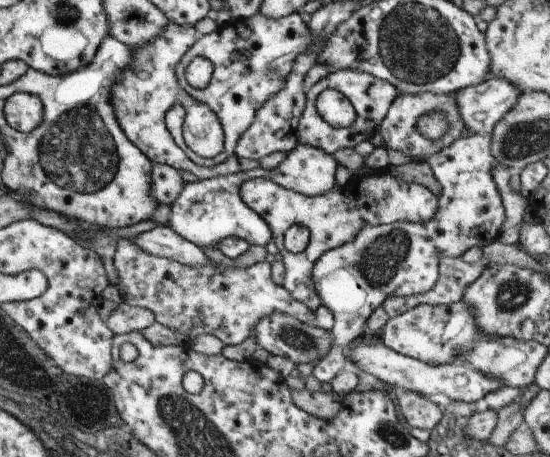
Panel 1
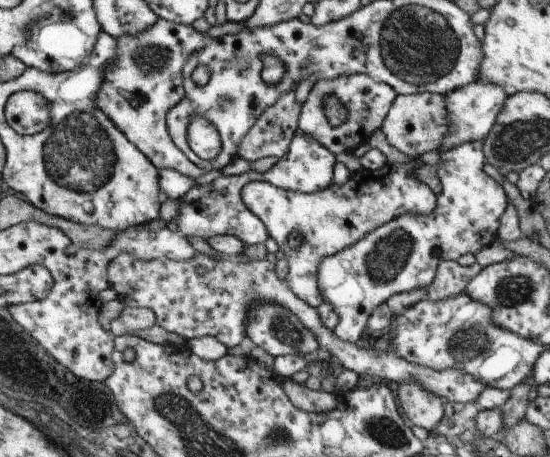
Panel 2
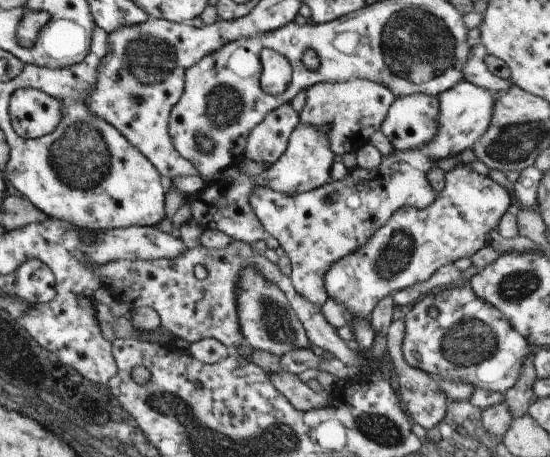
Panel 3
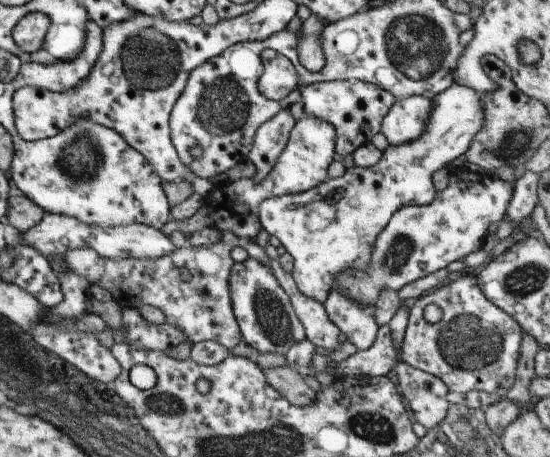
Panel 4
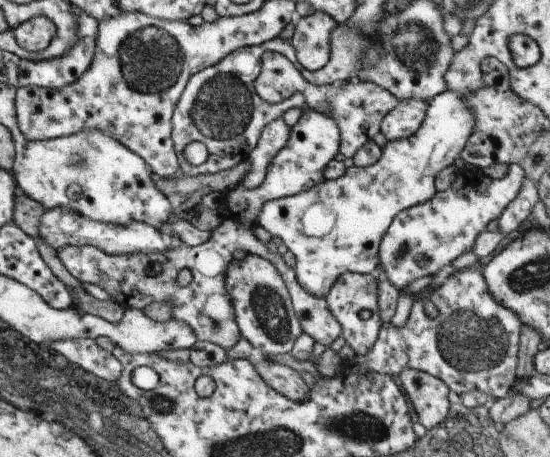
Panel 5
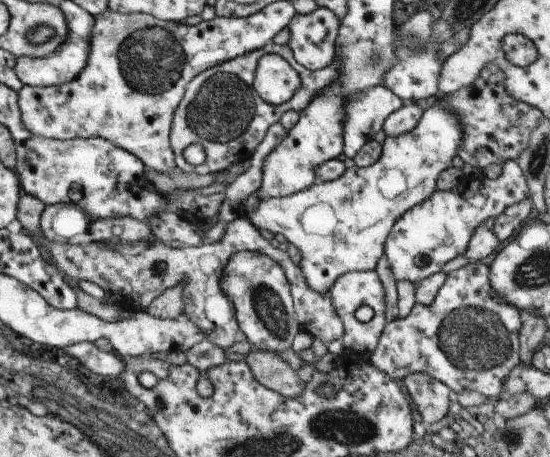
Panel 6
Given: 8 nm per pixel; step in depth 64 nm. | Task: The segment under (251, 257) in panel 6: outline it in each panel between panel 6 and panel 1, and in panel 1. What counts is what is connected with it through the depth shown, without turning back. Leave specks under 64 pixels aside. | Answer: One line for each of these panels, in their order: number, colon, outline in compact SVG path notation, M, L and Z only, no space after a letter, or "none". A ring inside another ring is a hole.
1: M271 314L269 318L263 318L255 326L255 340L259 348L265 348L273 356L283 356L291 360L293 364L317 364L329 354L329 348L333 346L333 334L323 328L313 328L311 324L303 324L297 318L285 316L285 314Z
2: M265 304L265 306L257 306L257 308L249 310L245 330L247 330L247 338L257 348L267 352L271 358L275 358L275 356L301 356L305 360L311 360L311 358L315 358L315 354L319 350L319 342L313 336L313 332L307 330L293 314L289 314L285 308L281 308L277 304Z
3: M247 268L241 272L237 286L237 318L241 324L241 336L253 346L253 350L269 352L275 356L283 356L289 350L311 350L311 342L293 308L285 300L285 294L269 284L257 270Z
4: M247 258L241 264L233 264L229 274L229 292L233 302L233 314L243 336L243 342L249 344L259 354L283 354L289 352L295 344L305 340L305 328L295 316L293 304L285 290L279 286L273 272L261 262Z
5: M253 254L245 256L239 262L231 260L225 272L225 290L231 296L237 328L253 348L261 350L265 358L293 350L293 342L303 330L293 310L285 282L269 260Z

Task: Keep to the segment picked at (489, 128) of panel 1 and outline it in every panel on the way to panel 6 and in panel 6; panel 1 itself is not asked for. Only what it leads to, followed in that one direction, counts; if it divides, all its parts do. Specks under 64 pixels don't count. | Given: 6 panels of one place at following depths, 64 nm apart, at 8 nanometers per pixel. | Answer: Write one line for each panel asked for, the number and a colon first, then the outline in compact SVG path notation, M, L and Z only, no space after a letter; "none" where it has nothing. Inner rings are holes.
2: M479 80L445 94L445 106L447 106L447 114L449 114L449 134L443 138L441 150L447 152L461 142L485 140L489 130L493 130L497 114L503 110L509 94L511 92L507 92L503 86L487 84L487 82L479 82Z
3: M461 82L455 84L453 88L449 88L447 92L439 94L439 130L437 136L421 146L419 150L407 150L407 152L393 152L387 158L381 160L379 168L375 172L369 170L361 170L361 168L353 168L347 172L347 176L341 182L327 182L321 188L315 188L311 192L305 194L281 194L275 192L271 188L253 188L247 202L253 210L253 216L261 222L261 226L265 228L267 236L273 236L279 246L283 248L285 256L289 258L291 264L291 272L289 272L289 280L295 288L295 292L305 298L307 302L315 304L315 306L323 306L327 302L327 292L323 286L323 274L327 272L327 268L337 262L339 258L345 258L347 254L353 254L359 246L363 246L381 226L385 226L385 222L389 222L389 218L401 210L401 208L415 208L415 210L427 210L433 200L437 198L435 190L429 186L425 174L429 172L429 168L433 168L433 160L437 158L453 158L457 154L461 154L467 148L473 148L473 144L485 134L485 130L489 128L489 122L493 118L493 106L497 102L497 94L493 94L491 90L479 88L471 82Z
4: M453 84L433 98L427 130L417 142L389 146L371 168L353 166L341 178L327 178L323 184L301 194L265 198L257 206L257 220L263 230L269 236L273 234L293 258L291 276L303 296L323 304L339 272L369 266L377 234L381 234L397 210L433 202L437 190L433 188L431 174L469 150L485 122L483 102L485 98L477 90Z
5: M445 90L443 94L431 98L427 104L429 108L425 120L421 122L421 128L415 132L415 136L387 142L387 146L381 150L381 158L375 164L367 168L351 166L337 180L323 180L307 192L299 192L289 198L269 200L261 206L257 226L265 228L271 234L271 238L277 236L287 246L287 252L295 256L295 278L307 294L315 298L325 298L331 286L337 282L337 278L341 278L341 274L373 274L379 266L379 242L385 230L389 228L391 220L403 210L411 206L421 206L427 200L431 200L437 192L433 184L435 176L461 156L461 150L465 148L467 138L475 128L475 116L473 110L467 106L465 94Z
6: M435 96L429 104L425 104L423 116L417 126L409 130L409 134L401 134L397 138L385 138L381 156L369 168L347 168L333 182L315 182L303 192L285 196L285 198L265 198L251 212L249 222L259 230L265 228L273 234L281 234L289 246L295 246L301 254L299 270L305 278L305 284L315 294L327 294L337 278L349 272L373 272L377 268L379 258L383 256L385 238L401 214L411 210L413 206L421 206L435 190L437 176L451 166L451 160L457 156L457 150L463 142L463 124L457 114L447 108L445 96Z

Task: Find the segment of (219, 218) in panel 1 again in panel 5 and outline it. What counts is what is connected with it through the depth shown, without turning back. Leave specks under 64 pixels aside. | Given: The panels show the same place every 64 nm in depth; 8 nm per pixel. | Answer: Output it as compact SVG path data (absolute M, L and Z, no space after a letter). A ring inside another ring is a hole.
M305 110L301 112L299 120L291 126L291 134L287 140L287 146L283 150L279 150L265 174L265 182L261 182L257 188L247 188L241 184L237 184L233 190L225 190L219 192L221 196L217 198L217 212L223 220L233 220L237 222L237 226L241 226L243 230L253 232L257 228L257 216L259 210L265 202L269 200L279 200L279 198L289 198L295 196L299 192L307 192L309 188L313 188L315 184L325 180L325 168L327 164L333 160L333 156L339 152L339 128L337 122L333 122L331 116L327 114L319 114L315 110Z

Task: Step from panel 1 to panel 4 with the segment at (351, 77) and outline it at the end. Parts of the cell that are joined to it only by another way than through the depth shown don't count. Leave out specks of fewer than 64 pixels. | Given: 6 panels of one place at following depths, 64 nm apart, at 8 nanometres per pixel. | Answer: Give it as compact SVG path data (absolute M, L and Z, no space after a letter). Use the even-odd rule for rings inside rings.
M347 80L347 82L321 82L311 86L301 86L301 102L305 118L315 118L329 122L335 130L335 152L339 156L353 154L359 146L371 142L371 136L381 132L381 122L389 108L395 104L395 96L375 84Z

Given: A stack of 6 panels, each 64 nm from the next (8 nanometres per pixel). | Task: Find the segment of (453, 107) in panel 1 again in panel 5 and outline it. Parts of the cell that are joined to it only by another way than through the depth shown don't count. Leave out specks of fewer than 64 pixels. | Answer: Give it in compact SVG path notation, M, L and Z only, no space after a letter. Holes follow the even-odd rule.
M423 100L397 102L397 106L381 120L381 134L387 138L387 142L415 136L415 132L421 128L421 122L425 120L427 108L429 104Z

